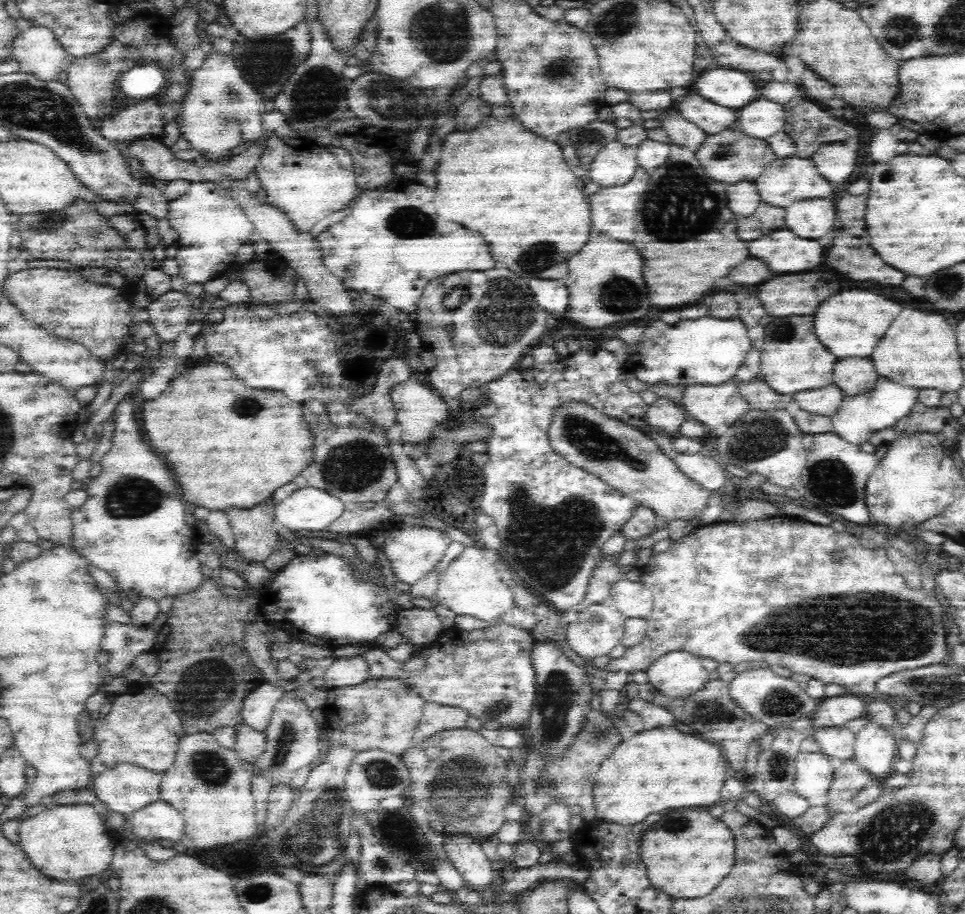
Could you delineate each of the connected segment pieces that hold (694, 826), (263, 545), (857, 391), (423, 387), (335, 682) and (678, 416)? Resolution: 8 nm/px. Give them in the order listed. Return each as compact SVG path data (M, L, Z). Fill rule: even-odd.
M666 810L664 820L660 820L654 830L644 834L640 846L641 860L645 864L650 884L672 898L700 898L712 892L720 880L730 872L734 864L734 836L728 828L712 818L708 812L698 810Z
M273 500L264 501L249 509L226 508L224 512L228 515L229 523L234 535L234 551L244 560L250 562L264 562L273 554L278 546L278 530L282 526L275 520L275 506Z
M845 358L835 364L832 382L845 396L858 396L872 390L878 376L870 358Z
M411 376L406 382L397 384L392 388L391 400L396 410L396 423L400 424L400 430L396 435L404 444L421 444L432 440L435 426L445 425L450 417L450 403L446 404L440 396L427 385L424 378Z
M362 656L335 658L321 676L326 690L362 684L370 677L368 663Z
M658 397L653 404L648 405L648 412L646 412L646 419L650 428L673 438L678 436L678 430L687 418L688 415L680 404L674 404L666 397Z

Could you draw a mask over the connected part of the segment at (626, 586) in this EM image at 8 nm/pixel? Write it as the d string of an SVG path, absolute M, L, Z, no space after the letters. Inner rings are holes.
M622 578L612 585L608 603L626 618L648 618L652 612L652 592L641 581Z

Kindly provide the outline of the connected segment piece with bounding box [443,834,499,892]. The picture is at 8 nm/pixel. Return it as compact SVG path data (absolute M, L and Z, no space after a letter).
M444 836L444 850L450 862L457 868L465 886L476 892L496 890L499 884L495 882L492 873L492 863L480 846L478 840L471 836Z

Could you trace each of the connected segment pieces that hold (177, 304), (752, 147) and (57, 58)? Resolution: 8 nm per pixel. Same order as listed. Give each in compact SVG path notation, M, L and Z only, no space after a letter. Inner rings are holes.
M168 291L152 300L149 307L149 323L161 344L173 343L193 321L192 297L182 291Z
M728 128L706 139L695 152L696 158L712 180L729 184L738 181L755 181L764 169L774 160L775 154L765 140L749 137L742 130Z
M31 26L23 33L19 31L16 38L12 40L12 55L20 65L19 72L35 76L38 80L48 82L64 80L64 70L66 73L66 51L56 40L54 33L45 26Z

